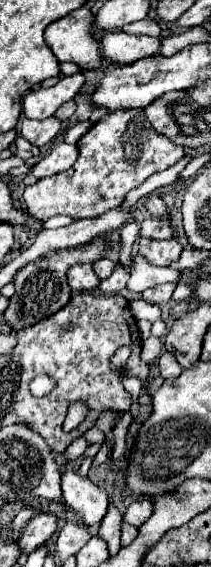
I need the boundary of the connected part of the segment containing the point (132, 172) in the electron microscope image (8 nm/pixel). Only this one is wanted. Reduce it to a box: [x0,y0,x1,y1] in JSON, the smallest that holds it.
[24,109,184,221]

